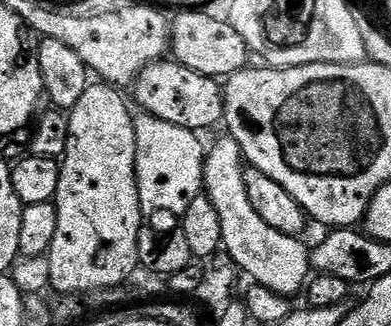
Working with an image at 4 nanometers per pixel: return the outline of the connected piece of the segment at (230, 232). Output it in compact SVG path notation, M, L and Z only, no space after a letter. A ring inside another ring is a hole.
M222 136L214 146L208 147L203 190L209 195L211 204L215 204L215 212L219 212L219 224L223 224L223 250L232 258L236 269L242 275L250 274L256 285L271 288L276 294L294 296L300 290L302 293L306 281L305 266L311 258L310 251L307 246L305 250L300 237L275 232L275 228L271 228L271 224L267 224L260 218L259 212L255 212L245 187L241 149L234 138Z

